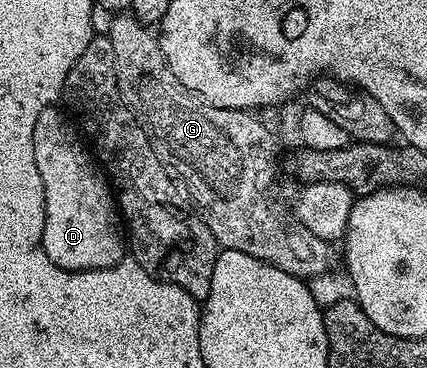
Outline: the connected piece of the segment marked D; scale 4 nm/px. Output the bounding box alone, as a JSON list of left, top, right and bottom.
[32,106,128,271]

